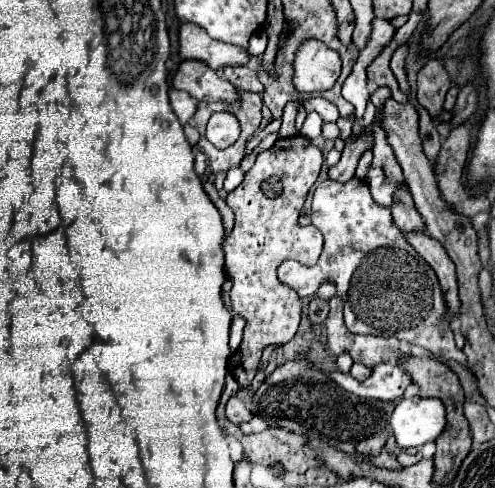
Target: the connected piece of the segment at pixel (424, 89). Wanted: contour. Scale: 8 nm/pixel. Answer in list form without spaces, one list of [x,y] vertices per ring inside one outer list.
[[[432,58],[418,72],[418,104],[428,110],[430,116],[438,116],[442,112],[444,96],[450,88],[450,76],[444,70],[442,62]]]

